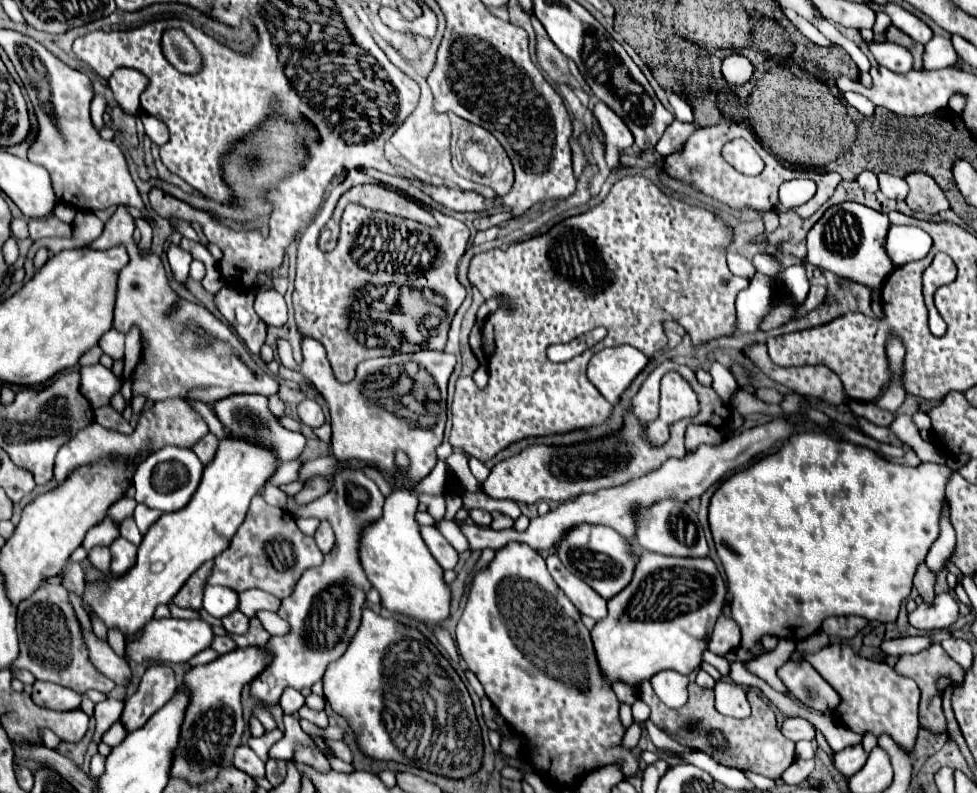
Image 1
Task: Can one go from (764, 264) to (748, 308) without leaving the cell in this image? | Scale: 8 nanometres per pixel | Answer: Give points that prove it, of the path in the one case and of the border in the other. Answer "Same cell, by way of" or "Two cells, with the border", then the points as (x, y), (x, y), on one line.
Two cells, with the border (756, 273), (764, 274), (765, 276), (768, 276), (770, 279), (775, 280)

